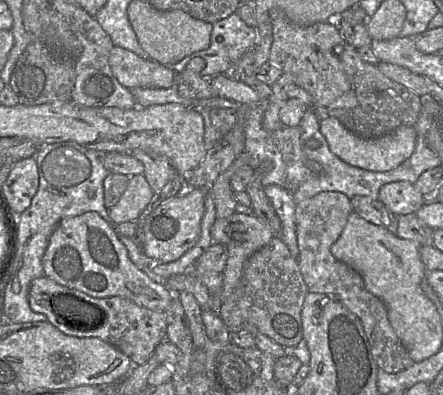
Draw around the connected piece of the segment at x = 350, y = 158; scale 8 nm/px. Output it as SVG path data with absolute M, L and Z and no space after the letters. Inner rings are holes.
M327 116L319 122L321 134L329 148L339 159L351 166L369 171L384 172L397 168L413 154L417 133L413 126L400 126L378 138L363 138L348 130L338 119Z

